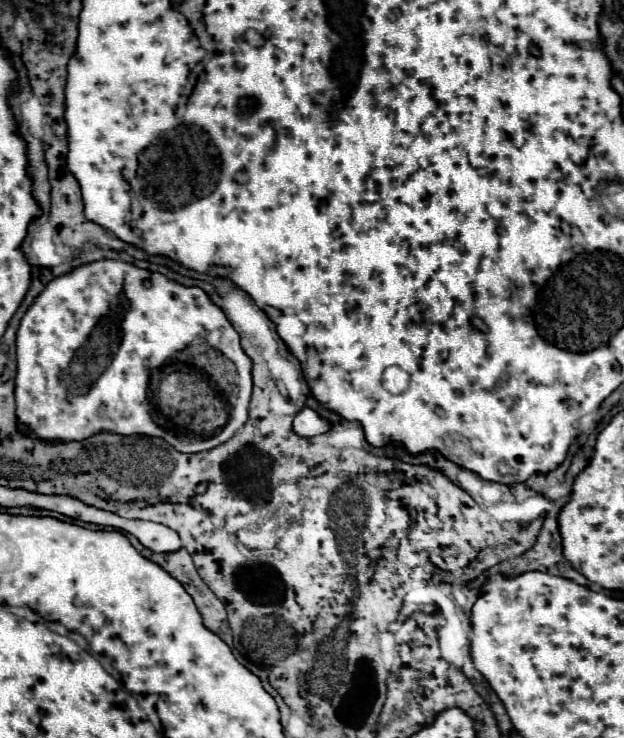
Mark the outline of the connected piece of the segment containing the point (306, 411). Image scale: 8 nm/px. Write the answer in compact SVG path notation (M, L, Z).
M308 406L302 408L294 418L294 432L300 436L318 436L328 432L330 428L332 428L330 422Z

